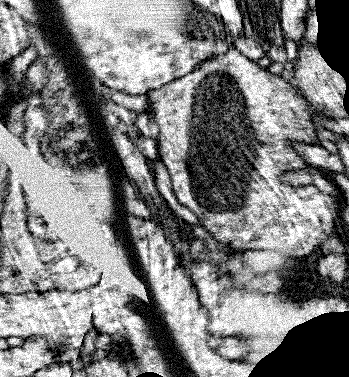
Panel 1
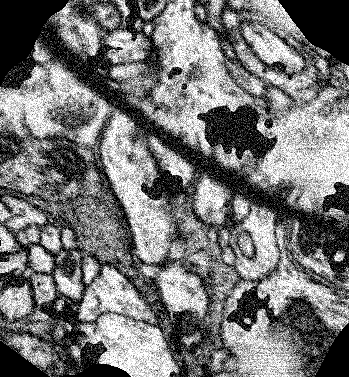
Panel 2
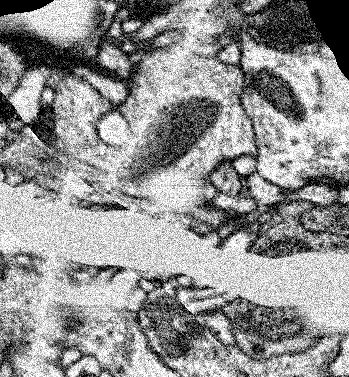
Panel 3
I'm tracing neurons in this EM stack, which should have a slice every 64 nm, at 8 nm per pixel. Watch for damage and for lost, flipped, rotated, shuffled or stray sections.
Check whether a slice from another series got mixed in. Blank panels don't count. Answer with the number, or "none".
2

